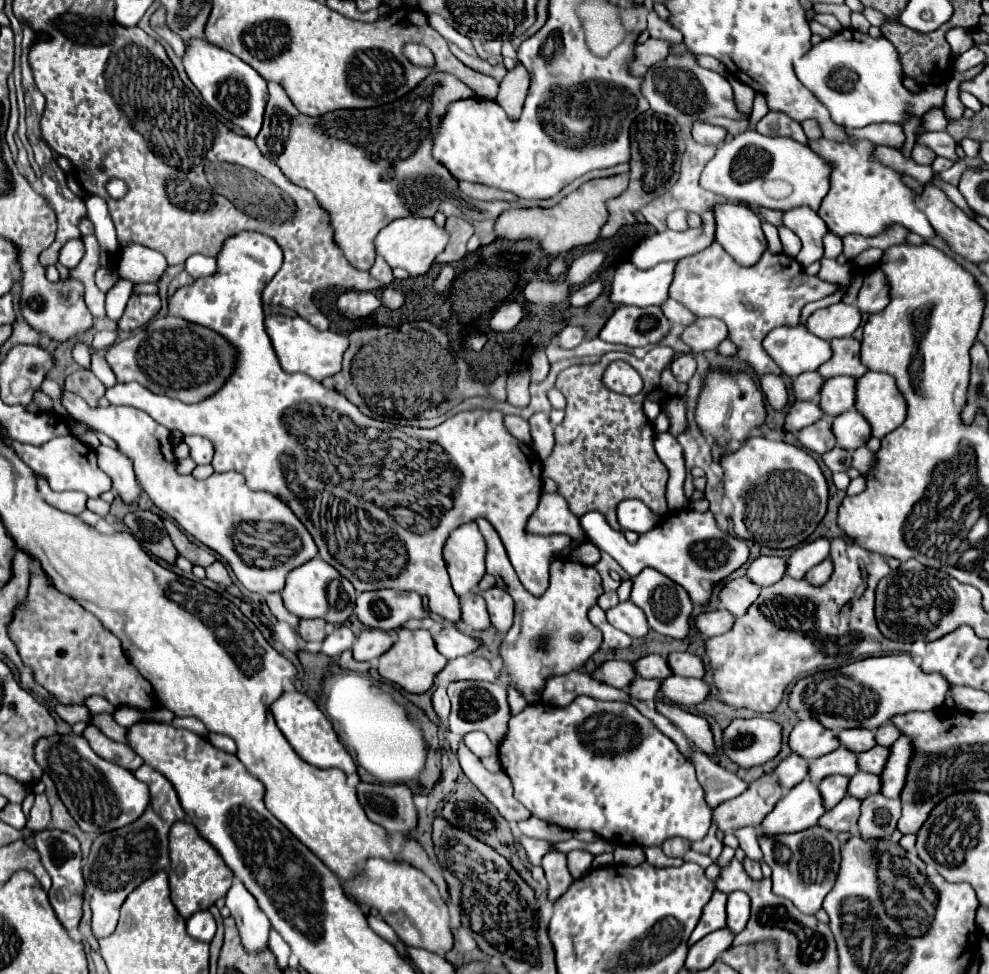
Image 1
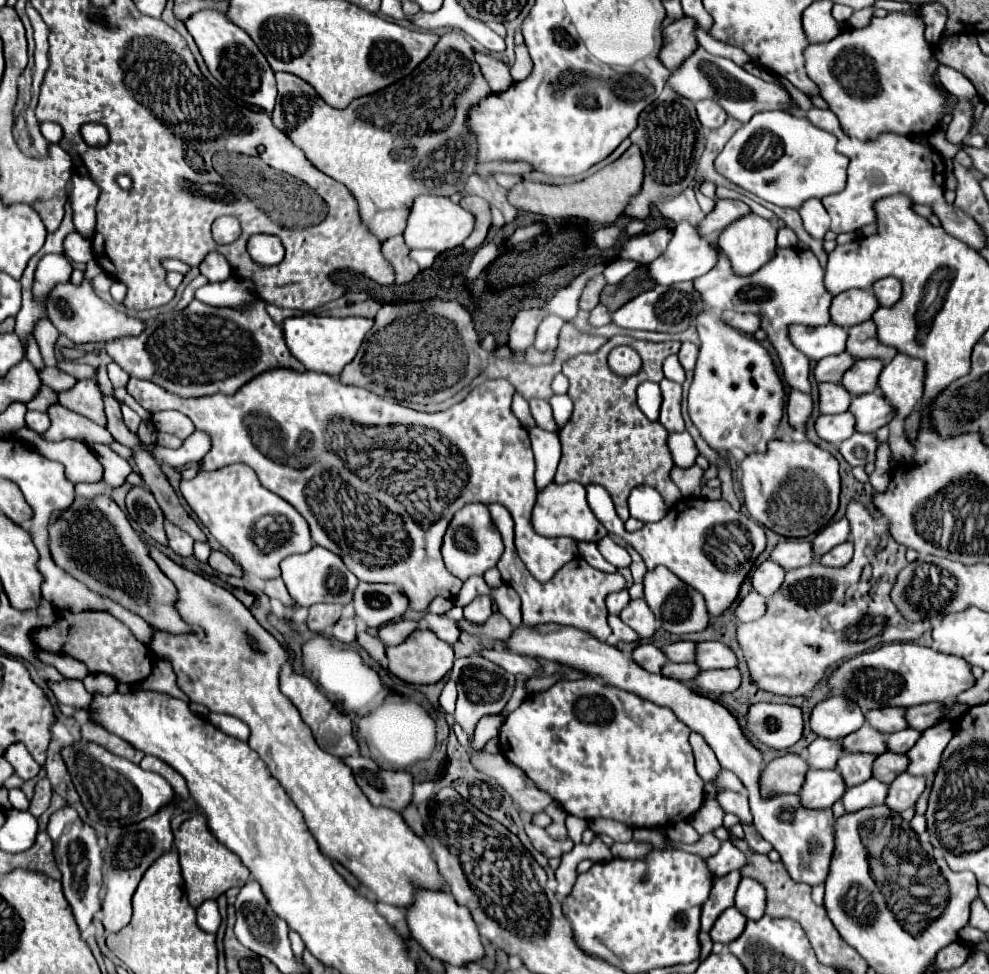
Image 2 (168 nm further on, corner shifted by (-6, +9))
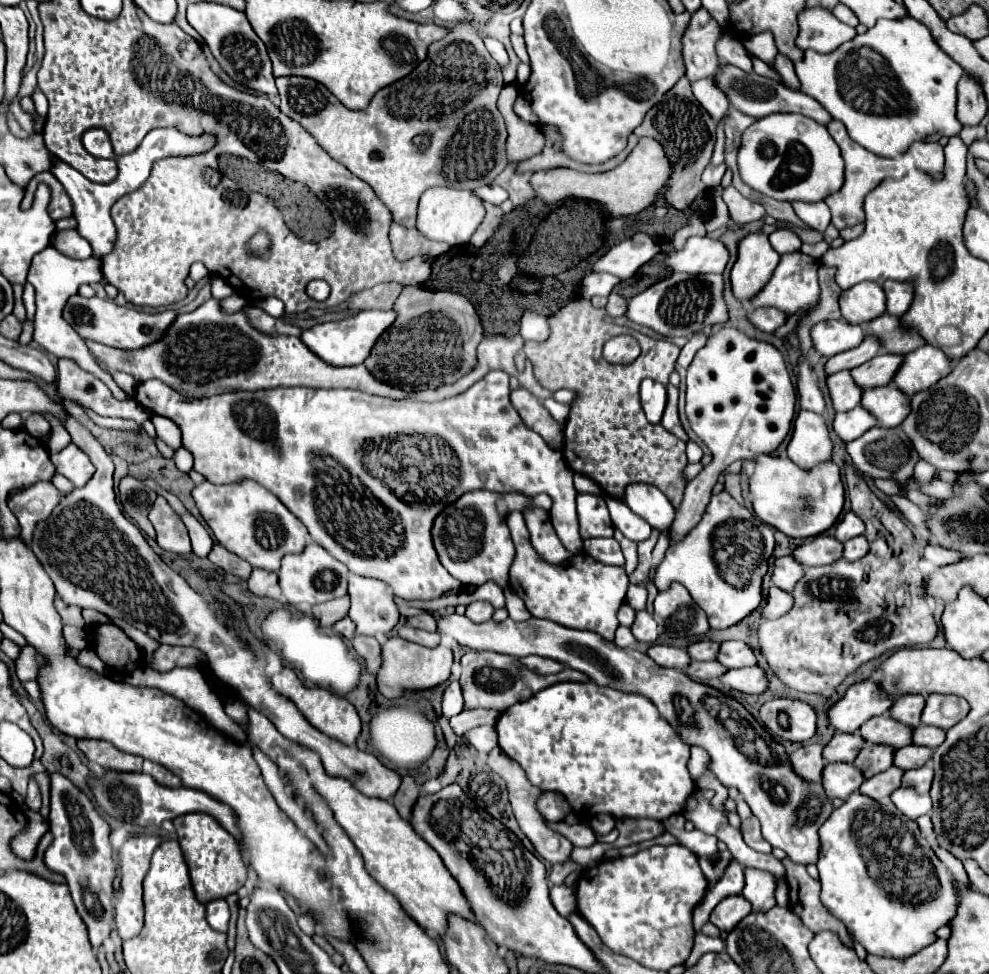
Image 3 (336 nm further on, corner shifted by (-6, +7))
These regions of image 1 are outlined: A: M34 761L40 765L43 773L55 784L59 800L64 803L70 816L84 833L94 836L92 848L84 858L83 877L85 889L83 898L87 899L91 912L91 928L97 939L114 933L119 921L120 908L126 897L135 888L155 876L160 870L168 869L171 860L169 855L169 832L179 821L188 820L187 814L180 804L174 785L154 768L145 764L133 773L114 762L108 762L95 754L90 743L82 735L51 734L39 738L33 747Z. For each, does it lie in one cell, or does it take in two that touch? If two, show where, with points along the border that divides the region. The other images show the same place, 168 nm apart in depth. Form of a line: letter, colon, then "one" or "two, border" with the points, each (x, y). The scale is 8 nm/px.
A: two, border (134, 773), (147, 785), (147, 806), (130, 823), (94, 836)

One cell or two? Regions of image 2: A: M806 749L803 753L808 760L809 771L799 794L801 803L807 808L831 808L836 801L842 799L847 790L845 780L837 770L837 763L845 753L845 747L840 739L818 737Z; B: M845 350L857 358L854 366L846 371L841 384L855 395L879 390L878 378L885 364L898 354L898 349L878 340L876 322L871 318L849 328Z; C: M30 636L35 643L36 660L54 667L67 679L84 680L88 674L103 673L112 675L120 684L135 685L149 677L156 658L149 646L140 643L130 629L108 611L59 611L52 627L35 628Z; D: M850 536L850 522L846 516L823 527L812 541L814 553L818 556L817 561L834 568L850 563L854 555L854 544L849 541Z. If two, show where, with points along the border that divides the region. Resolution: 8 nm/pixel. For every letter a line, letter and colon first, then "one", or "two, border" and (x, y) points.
A: two, border (809, 768), (823, 768), (836, 769)
B: two, border (857, 359), (876, 357), (880, 358), (884, 364)
C: two, border (35, 648), (43, 648), (49, 652), (67, 654), (78, 658), (87, 667), (89, 673)
D: two, border (848, 540), (846, 539), (836, 544), (818, 557)

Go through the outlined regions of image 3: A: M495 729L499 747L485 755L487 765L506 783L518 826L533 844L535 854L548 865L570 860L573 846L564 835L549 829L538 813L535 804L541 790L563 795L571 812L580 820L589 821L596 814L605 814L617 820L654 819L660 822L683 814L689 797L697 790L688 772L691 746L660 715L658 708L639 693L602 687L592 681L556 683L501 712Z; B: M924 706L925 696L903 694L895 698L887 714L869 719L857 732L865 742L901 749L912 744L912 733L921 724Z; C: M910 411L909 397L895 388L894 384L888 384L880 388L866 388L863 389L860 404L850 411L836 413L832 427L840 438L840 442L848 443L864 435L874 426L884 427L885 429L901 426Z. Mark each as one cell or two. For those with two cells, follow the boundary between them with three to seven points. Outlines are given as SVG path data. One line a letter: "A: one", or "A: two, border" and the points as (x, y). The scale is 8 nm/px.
A: two, border (498, 748), (515, 760), (525, 776), (540, 790)
B: two, border (887, 714), (907, 724), (912, 730)
C: two, border (859, 404), (874, 417), (877, 425)

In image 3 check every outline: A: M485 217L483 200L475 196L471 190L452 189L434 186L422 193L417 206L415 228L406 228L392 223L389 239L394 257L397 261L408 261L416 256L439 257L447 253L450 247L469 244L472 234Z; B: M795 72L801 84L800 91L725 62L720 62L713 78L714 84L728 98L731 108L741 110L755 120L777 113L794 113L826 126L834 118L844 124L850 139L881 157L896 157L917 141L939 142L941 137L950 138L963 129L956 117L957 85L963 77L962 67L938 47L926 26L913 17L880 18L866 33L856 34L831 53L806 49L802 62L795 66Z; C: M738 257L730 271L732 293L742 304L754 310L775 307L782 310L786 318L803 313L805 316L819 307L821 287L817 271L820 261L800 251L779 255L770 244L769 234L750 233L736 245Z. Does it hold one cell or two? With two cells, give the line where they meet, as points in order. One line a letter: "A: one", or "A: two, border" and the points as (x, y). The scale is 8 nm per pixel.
A: two, border (415, 227), (423, 236), (445, 242), (449, 247)
B: two, border (799, 91), (813, 97), (833, 117)
C: two, border (781, 255), (767, 281), (747, 302), (748, 304)

